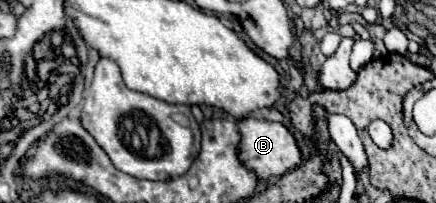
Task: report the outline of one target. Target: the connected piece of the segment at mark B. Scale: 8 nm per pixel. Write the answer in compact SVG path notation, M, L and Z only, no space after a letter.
M245 118L237 122L239 132L241 132L241 142L239 142L239 158L241 162L255 170L255 174L261 180L267 178L279 178L291 168L297 168L301 164L301 150L295 140L295 136L281 124L281 122L269 122L269 120L257 120L257 118Z

